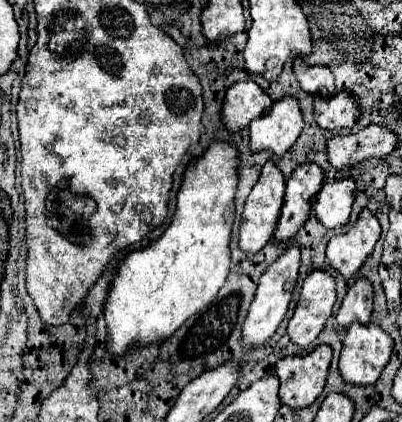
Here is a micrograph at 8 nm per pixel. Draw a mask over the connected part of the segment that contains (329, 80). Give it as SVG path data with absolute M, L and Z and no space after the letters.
M294 59L294 75L306 93L332 95L334 93L334 75L322 65L306 65L302 59Z

